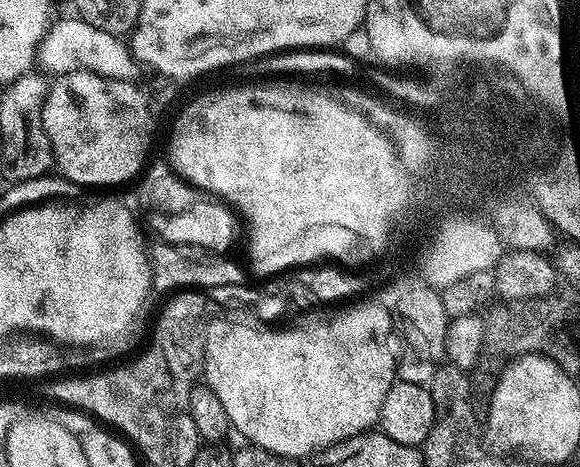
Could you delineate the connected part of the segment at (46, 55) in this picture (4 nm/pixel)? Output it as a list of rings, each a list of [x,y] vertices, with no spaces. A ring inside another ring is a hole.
[[[78,16],[56,19],[43,36],[37,53],[38,65],[50,75],[63,75],[86,71],[115,80],[131,80],[135,59],[130,49],[119,40],[116,33],[97,29],[92,23],[85,22]]]

